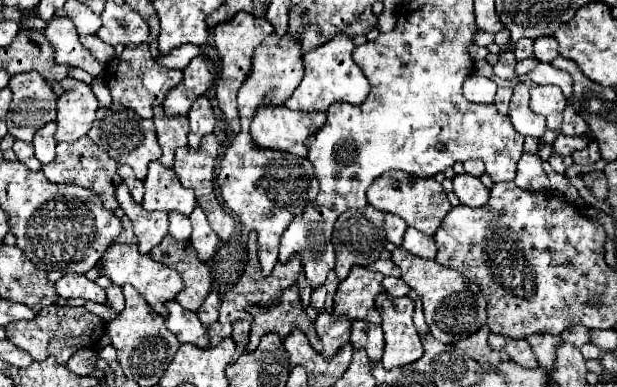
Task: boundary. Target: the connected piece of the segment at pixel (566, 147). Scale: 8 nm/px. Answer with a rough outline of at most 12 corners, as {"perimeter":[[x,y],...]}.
{"perimeter":[[557,135],[555,153],[563,157],[587,147],[591,135]]}

